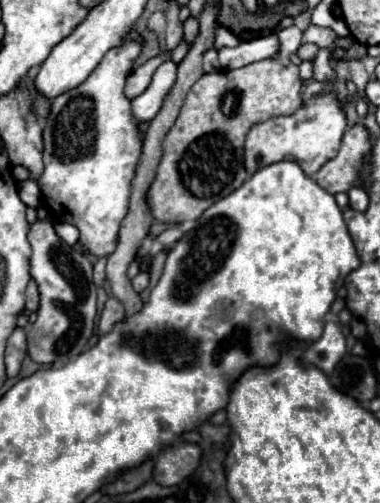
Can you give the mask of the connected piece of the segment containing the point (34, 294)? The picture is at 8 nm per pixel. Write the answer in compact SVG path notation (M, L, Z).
M30 280L26 288L26 310L36 312L36 308L38 308L38 288L36 288L36 282Z

